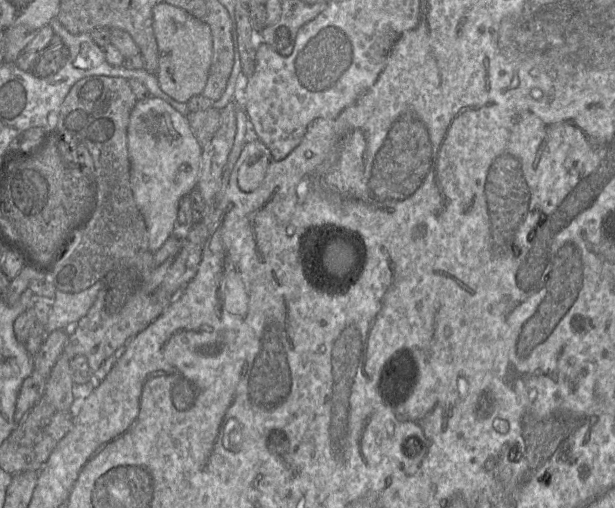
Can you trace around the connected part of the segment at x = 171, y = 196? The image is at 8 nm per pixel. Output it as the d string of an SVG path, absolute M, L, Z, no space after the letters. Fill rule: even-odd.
M150 96L137 100L131 111L127 129L127 148L134 200L146 222L149 233L149 251L154 254L173 233L180 200L197 188L202 147L193 134L186 116L180 114L163 99Z

